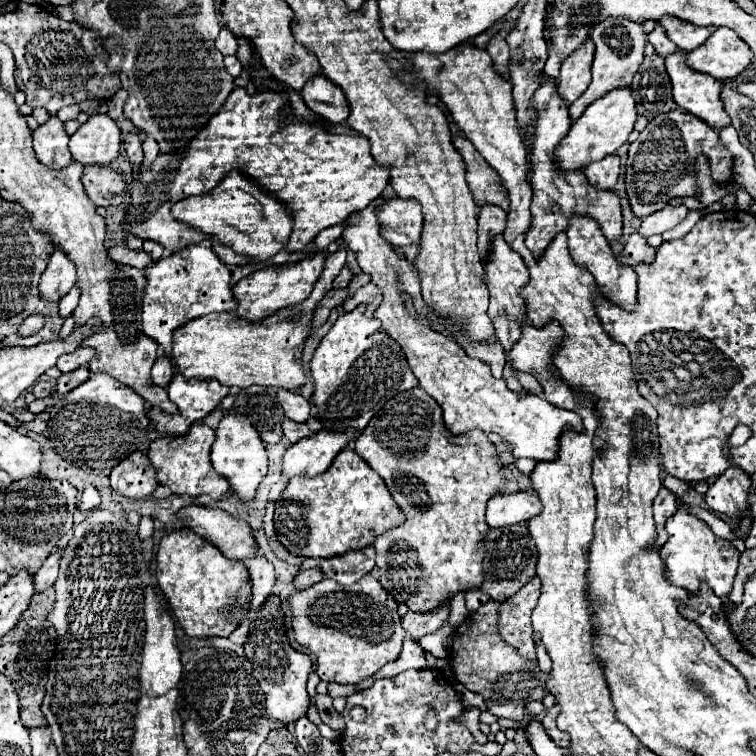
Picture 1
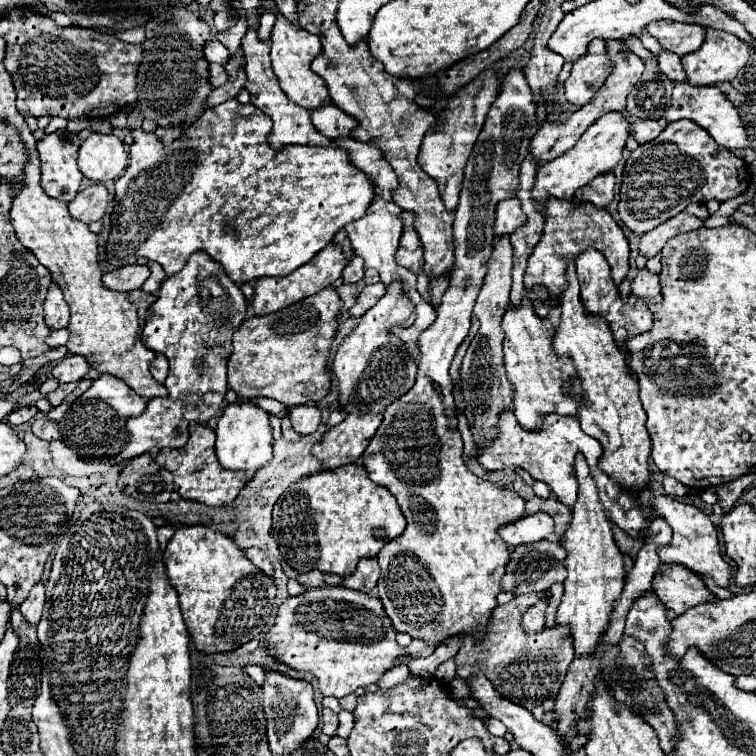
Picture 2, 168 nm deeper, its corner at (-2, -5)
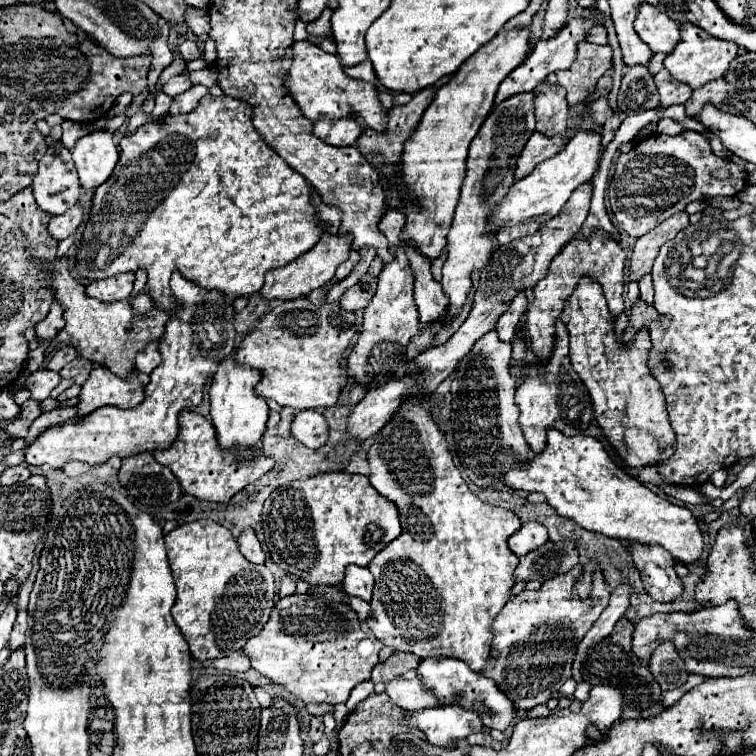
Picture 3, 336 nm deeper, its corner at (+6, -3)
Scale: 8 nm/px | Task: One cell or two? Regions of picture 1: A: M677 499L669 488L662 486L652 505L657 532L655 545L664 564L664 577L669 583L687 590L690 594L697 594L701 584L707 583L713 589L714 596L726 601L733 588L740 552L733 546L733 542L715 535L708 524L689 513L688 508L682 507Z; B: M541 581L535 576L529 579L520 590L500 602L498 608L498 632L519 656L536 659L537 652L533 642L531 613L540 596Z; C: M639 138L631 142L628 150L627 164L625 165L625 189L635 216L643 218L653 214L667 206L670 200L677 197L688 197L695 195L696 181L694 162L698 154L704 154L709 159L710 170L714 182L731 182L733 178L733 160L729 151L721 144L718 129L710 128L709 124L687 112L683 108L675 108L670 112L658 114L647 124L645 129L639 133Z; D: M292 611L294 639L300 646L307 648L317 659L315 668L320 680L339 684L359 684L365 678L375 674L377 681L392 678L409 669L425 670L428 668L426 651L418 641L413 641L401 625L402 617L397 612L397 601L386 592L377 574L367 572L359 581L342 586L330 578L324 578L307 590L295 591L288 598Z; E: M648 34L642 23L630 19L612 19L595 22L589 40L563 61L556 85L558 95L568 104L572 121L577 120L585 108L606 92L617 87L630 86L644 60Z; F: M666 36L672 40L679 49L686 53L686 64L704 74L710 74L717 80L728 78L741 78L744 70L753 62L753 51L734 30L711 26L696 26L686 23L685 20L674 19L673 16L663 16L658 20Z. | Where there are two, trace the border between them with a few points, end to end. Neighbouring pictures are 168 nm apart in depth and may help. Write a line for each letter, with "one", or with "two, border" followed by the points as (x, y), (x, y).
A: two, border (679, 504), (664, 524), (667, 537), (660, 546), (660, 549)
B: one
C: one
D: two, border (407, 634), (403, 639), (400, 652), (396, 658), (385, 663), (374, 673)
E: two, border (589, 40), (594, 46), (590, 67), (590, 82), (580, 95), (568, 105)
F: two, border (716, 28), (702, 43), (686, 53)

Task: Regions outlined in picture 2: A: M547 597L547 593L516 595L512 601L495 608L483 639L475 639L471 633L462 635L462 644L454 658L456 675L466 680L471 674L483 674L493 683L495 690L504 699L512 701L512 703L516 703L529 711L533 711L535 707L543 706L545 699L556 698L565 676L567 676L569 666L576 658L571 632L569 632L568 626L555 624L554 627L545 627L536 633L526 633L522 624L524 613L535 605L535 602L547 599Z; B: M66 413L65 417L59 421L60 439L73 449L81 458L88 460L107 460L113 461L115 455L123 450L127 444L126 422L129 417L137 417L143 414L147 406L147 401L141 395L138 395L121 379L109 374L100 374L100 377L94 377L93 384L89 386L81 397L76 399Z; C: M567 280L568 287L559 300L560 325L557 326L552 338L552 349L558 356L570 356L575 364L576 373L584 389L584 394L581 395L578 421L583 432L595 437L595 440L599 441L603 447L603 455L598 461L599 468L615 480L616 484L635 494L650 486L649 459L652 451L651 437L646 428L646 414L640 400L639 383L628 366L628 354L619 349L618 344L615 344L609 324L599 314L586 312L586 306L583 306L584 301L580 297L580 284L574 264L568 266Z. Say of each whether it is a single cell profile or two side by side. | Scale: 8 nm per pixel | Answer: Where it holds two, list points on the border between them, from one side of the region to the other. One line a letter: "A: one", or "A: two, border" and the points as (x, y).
A: one
B: one
C: one

